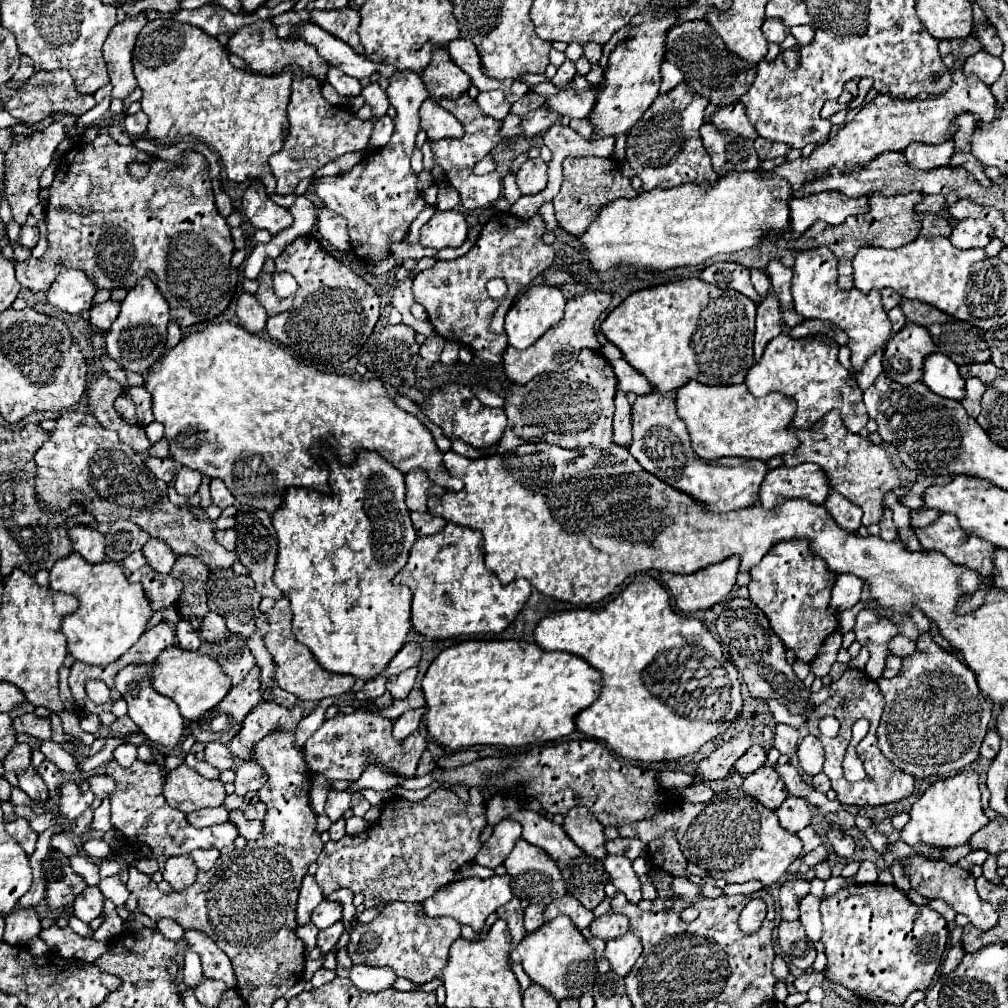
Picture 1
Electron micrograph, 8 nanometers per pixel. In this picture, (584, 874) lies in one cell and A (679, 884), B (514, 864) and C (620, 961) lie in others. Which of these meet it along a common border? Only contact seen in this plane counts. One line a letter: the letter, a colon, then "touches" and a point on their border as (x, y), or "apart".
A: apart
B: touches (541, 850)
C: apart

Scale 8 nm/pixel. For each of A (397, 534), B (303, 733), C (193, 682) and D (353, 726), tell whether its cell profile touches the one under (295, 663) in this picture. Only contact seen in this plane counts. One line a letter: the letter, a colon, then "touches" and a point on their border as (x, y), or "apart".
A: touches (309, 648)
B: touches (324, 698)
C: apart
D: apart

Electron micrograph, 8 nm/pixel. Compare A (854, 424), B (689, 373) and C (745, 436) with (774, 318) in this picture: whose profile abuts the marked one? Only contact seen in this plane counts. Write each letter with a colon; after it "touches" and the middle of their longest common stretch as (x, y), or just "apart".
A: touches (766, 344)
B: touches (754, 333)
C: apart

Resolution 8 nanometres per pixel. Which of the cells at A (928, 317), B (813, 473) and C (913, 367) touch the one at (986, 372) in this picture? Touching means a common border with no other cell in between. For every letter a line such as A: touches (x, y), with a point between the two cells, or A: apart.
A: touches (974, 362)
B: apart
C: apart

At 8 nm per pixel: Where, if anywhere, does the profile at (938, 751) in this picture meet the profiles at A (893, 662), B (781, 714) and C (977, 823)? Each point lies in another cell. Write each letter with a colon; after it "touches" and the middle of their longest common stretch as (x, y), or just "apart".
A: touches (896, 674)
B: apart
C: touches (951, 775)

